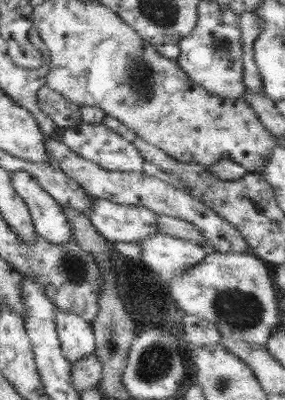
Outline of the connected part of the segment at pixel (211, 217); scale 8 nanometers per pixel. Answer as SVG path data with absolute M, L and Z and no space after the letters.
M46 138L45 148L49 159L55 163L54 168L62 171L78 185L81 185L82 189L85 189L85 192L91 197L118 202L120 205L138 205L146 207L156 214L187 221L201 231L205 237L205 243L211 249L220 253L244 253L249 249L249 245L236 227L186 190L178 189L167 181L152 177L144 171L136 173L102 169L93 161L74 153L65 143L62 143L61 139Z

